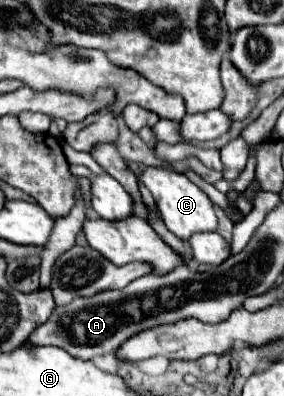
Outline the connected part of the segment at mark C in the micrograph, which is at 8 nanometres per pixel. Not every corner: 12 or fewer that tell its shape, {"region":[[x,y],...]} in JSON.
{"region":[[146,167],[152,193],[168,231],[184,239],[214,231],[208,195],[186,175]]}

